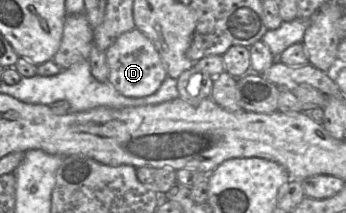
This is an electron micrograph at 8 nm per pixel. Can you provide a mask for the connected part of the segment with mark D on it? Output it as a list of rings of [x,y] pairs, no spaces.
[[[134,28],[119,35],[105,50],[108,82],[123,96],[141,98],[154,94],[166,79],[165,65],[152,41]]]

